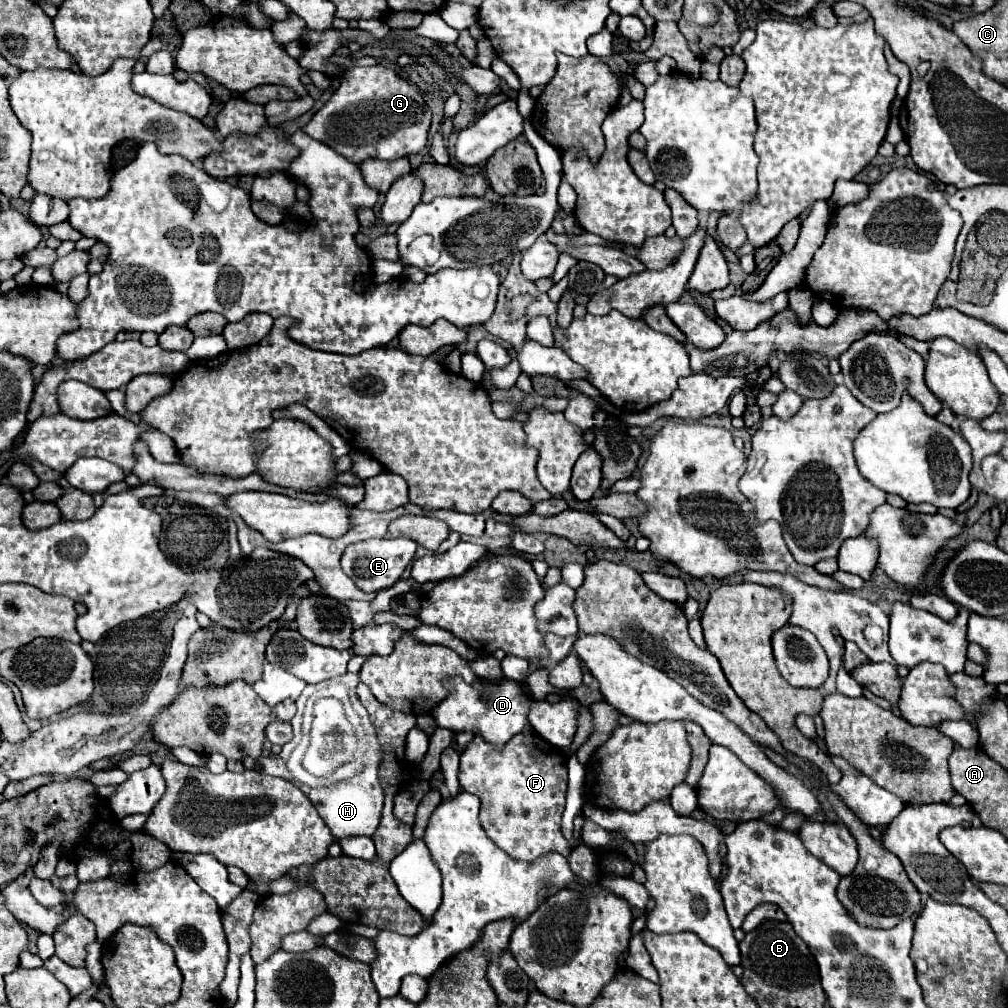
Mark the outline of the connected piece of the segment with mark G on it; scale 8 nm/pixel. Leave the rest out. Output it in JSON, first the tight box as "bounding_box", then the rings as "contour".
{"bounding_box":[303,65,431,165],"contour":[[[383,65],[347,67],[337,79],[337,91],[303,127],[305,133],[335,147],[335,151],[357,165],[369,157],[399,159],[425,149],[431,127],[431,109],[417,85]]]}

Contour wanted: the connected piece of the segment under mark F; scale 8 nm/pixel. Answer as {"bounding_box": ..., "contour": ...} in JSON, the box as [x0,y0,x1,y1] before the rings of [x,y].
{"bounding_box":[459,729,571,861],"contour":[[[533,729],[515,735],[499,751],[483,739],[473,739],[461,753],[459,783],[481,799],[479,821],[483,829],[513,859],[535,861],[549,851],[571,853],[559,827],[567,793],[567,757]]]}

